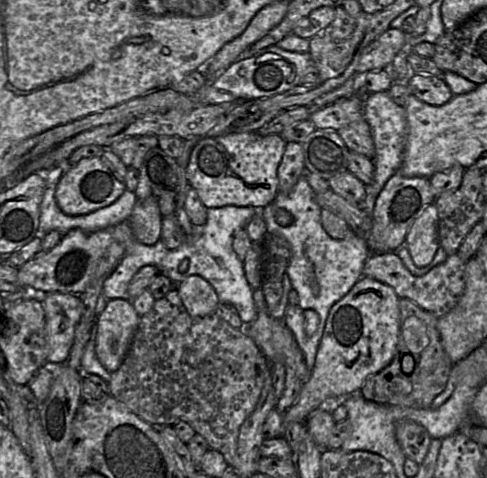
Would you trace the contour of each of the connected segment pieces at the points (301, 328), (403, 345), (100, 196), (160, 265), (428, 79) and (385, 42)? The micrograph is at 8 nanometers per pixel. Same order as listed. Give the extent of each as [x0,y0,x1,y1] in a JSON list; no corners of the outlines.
[[261,173,370,371],[359,298,453,409],[55,149,128,216],[96,206,260,328],[408,73,453,105],[356,28,406,74]]

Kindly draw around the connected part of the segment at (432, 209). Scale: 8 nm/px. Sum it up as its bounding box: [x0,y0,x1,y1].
[405,204,439,266]

